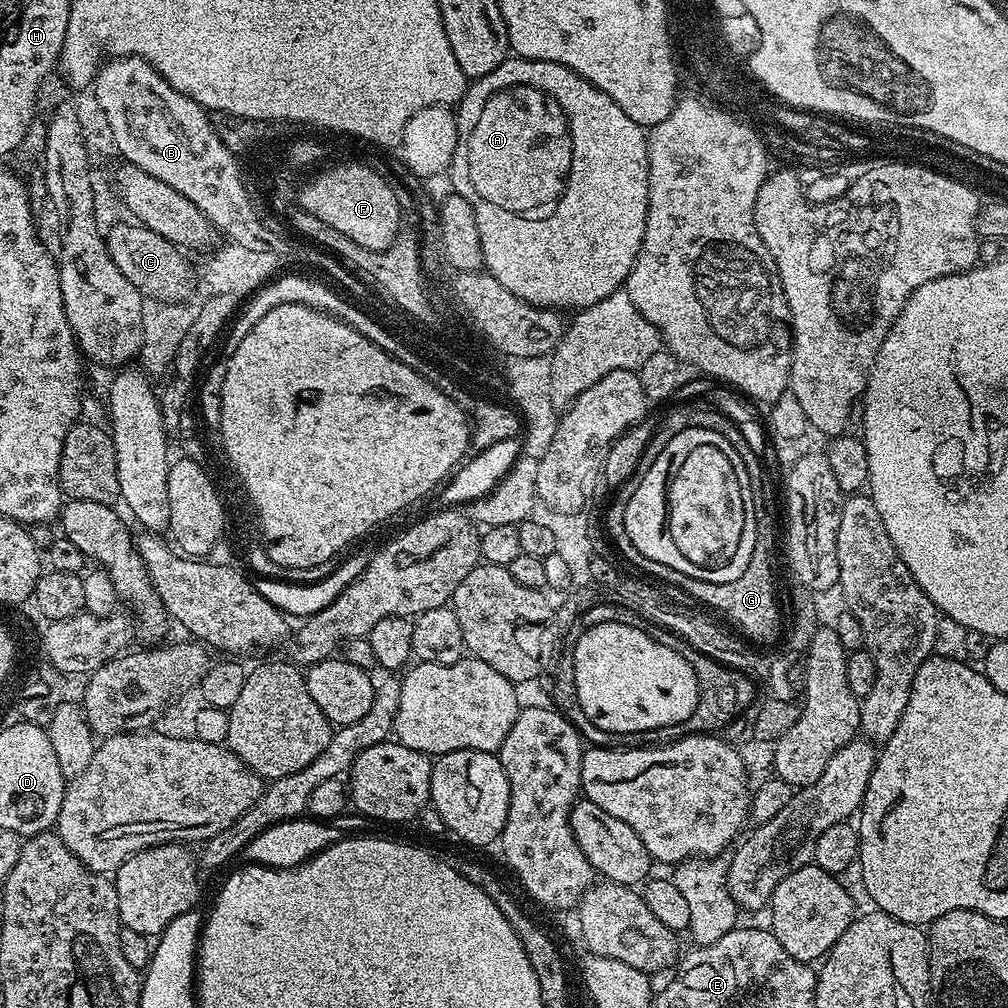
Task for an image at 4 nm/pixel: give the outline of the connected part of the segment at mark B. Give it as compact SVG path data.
M117 56L101 63L96 73L94 88L96 87L96 104L108 123L108 132L121 152L123 159L129 164L138 166L146 174L158 178L158 182L166 182L166 186L174 186L178 194L190 198L202 214L212 223L217 233L225 232L227 239L243 241L252 249L257 249L262 238L262 231L268 226L263 219L256 217L257 205L253 201L245 200L244 189L238 175L237 153L224 145L222 137L216 133L211 124L209 113L198 102L194 102L186 94L174 90L158 70L141 56Z

